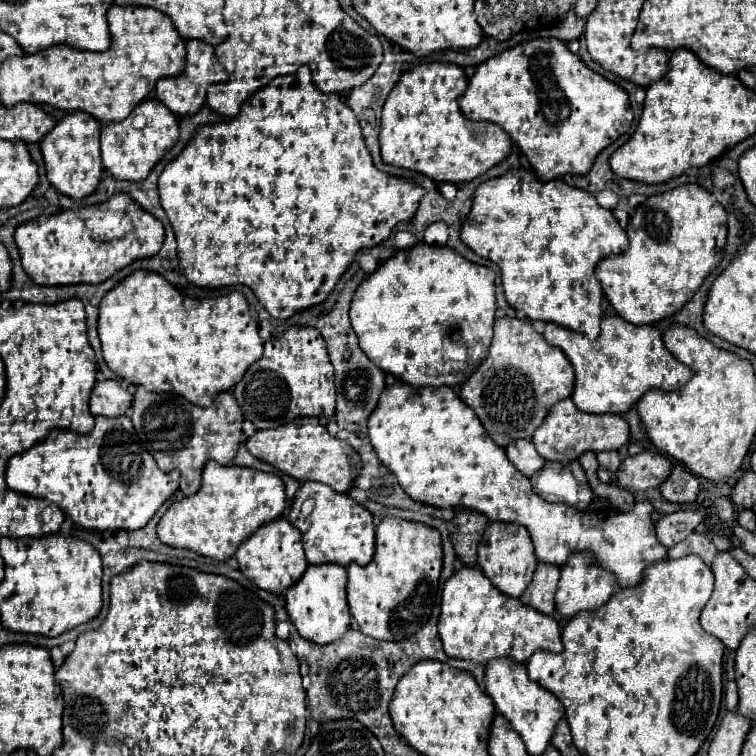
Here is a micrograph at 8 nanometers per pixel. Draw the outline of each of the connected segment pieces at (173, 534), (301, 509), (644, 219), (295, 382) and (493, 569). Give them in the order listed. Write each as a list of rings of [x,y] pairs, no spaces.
[[[207,461],[201,489],[195,495],[173,501],[157,523],[157,535],[165,545],[189,549],[205,557],[225,561],[235,555],[239,543],[263,523],[277,519],[285,509],[285,487],[281,477],[251,467],[219,465]]]
[[[305,481],[295,493],[287,519],[301,531],[309,563],[347,565],[349,561],[355,561],[359,565],[367,565],[373,557],[375,551],[373,515],[363,505],[353,501],[347,493],[337,493],[331,487],[317,481]]]
[[[687,183],[661,195],[647,197],[645,203],[637,205],[627,225],[627,237],[629,247],[619,255],[601,259],[595,267],[595,277],[599,279],[605,297],[623,319],[639,325],[655,323],[681,309],[683,303],[701,285],[701,281],[709,275],[709,271],[719,263],[721,249],[727,237],[727,213],[707,189]]]
[[[293,325],[285,333],[269,339],[263,357],[245,371],[231,393],[255,429],[279,427],[299,415],[331,417],[335,411],[335,383],[323,337],[315,327]]]
[[[501,521],[489,523],[479,543],[477,565],[485,571],[485,575],[491,579],[491,583],[495,583],[499,591],[511,597],[519,597],[531,583],[533,571],[537,567],[537,557],[533,551],[529,531],[517,523],[501,523]]]

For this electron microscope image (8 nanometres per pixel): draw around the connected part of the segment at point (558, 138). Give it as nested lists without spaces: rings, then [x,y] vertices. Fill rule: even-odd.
[[[531,39],[489,57],[475,67],[465,93],[457,99],[457,103],[463,115],[471,121],[499,123],[509,133],[513,143],[517,143],[517,147],[525,153],[529,165],[541,181],[559,179],[565,173],[587,173],[599,151],[613,143],[619,135],[627,133],[633,121],[627,91],[597,71],[589,69],[581,57],[571,53],[559,39]],[[563,109],[567,111],[565,117],[559,115]]]

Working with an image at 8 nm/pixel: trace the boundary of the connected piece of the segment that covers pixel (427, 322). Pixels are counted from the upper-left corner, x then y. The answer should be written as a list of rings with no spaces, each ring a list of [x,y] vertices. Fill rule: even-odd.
[[[419,241],[411,249],[401,249],[367,275],[351,299],[349,317],[353,331],[359,337],[359,347],[379,369],[409,385],[459,387],[487,357],[491,345],[497,309],[493,281],[493,269],[467,261],[447,245]]]

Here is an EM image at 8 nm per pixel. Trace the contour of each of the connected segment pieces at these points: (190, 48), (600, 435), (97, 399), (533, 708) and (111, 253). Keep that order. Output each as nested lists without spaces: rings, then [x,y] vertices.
[[[187,39],[185,49],[187,49],[187,65],[185,65],[183,73],[177,77],[163,77],[157,81],[157,87],[155,87],[155,97],[163,105],[167,105],[175,115],[197,113],[205,103],[207,85],[227,79],[227,71],[223,71],[223,67],[219,65],[215,53],[213,53],[213,45],[207,45],[201,39]]]
[[[561,399],[555,403],[543,423],[533,433],[533,445],[537,453],[547,461],[569,463],[575,461],[585,451],[611,451],[619,449],[629,439],[629,425],[621,415],[593,415],[579,411],[571,399]]]
[[[105,379],[95,383],[89,399],[91,415],[115,417],[123,415],[131,405],[131,393],[123,389],[115,379]]]
[[[497,657],[485,667],[485,685],[487,693],[495,703],[497,713],[501,713],[511,727],[521,735],[529,755],[541,755],[555,731],[555,723],[563,717],[563,705],[551,691],[541,687],[537,681],[531,681],[523,663],[513,663],[511,657]]]
[[[115,193],[99,205],[39,215],[15,229],[15,243],[25,273],[39,285],[99,283],[135,259],[151,257],[163,243],[163,225],[143,211],[131,195]]]

